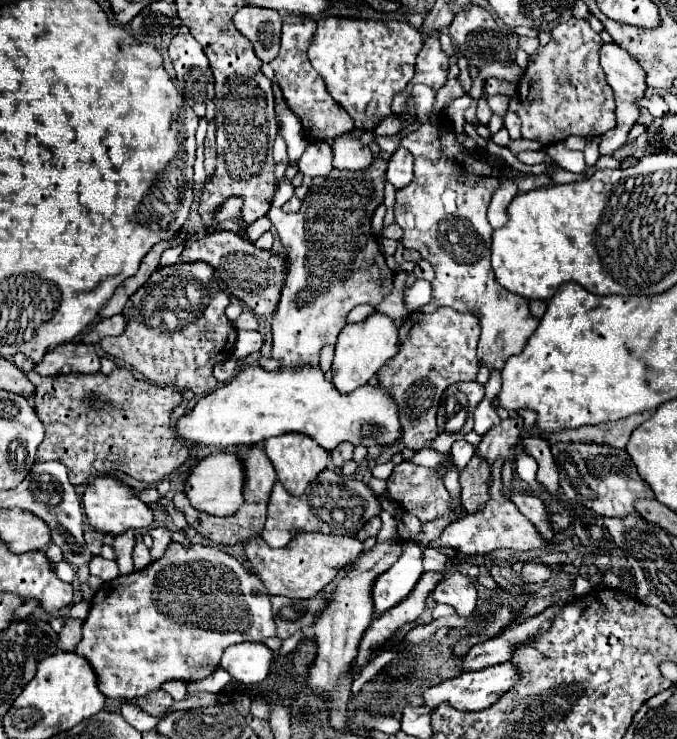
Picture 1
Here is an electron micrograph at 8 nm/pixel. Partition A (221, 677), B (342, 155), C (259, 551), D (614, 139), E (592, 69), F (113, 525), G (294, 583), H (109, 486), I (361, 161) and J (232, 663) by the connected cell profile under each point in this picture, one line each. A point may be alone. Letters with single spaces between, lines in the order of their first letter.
A
B I
C G
D
E
F H
J

